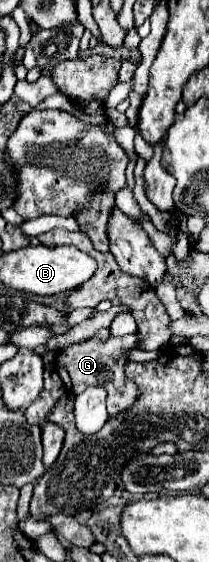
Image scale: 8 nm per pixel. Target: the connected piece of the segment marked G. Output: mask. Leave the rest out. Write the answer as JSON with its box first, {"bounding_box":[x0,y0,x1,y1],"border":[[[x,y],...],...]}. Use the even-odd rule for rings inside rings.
{"bounding_box":[57,328,139,414],"border":[[[101,328],[99,334],[91,340],[73,344],[57,354],[57,372],[63,380],[63,384],[73,392],[81,394],[81,390],[89,386],[103,386],[107,390],[107,412],[117,414],[117,410],[125,410],[133,404],[133,400],[139,396],[139,388],[125,376],[123,364],[125,364],[125,350],[137,348],[137,336],[129,334],[123,338],[109,338],[107,328]],[[61,358],[65,364],[61,366]]]}

